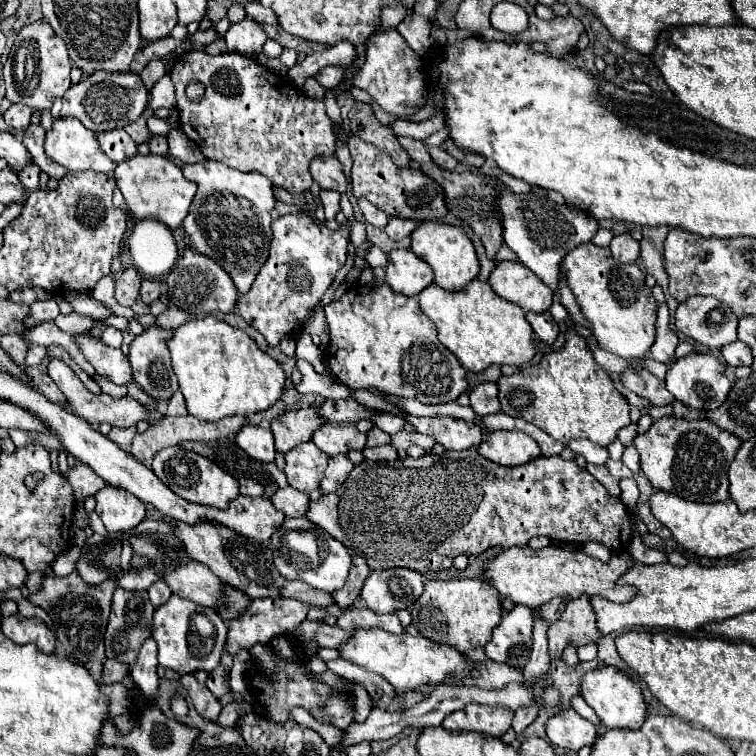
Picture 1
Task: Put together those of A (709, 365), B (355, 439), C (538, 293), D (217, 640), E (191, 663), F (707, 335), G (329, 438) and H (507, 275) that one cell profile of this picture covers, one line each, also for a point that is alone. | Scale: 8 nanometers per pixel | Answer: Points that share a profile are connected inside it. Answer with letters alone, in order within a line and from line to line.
A
B G
C H
D E
F

